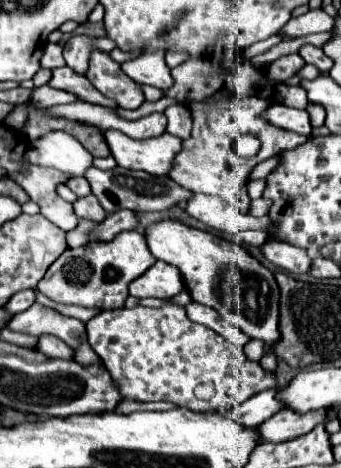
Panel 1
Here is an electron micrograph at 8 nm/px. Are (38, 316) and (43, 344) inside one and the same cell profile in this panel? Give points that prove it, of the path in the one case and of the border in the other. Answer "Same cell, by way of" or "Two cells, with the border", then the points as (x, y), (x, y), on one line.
Two cells, with the border (39, 336), (53, 335), (54, 337), (57, 337), (58, 339), (64, 341), (66, 345), (69, 345), (74, 350)

